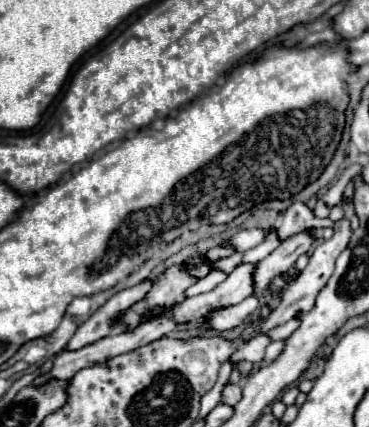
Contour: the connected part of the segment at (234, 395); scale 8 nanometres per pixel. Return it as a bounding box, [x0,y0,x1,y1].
[222,383,242,405]

